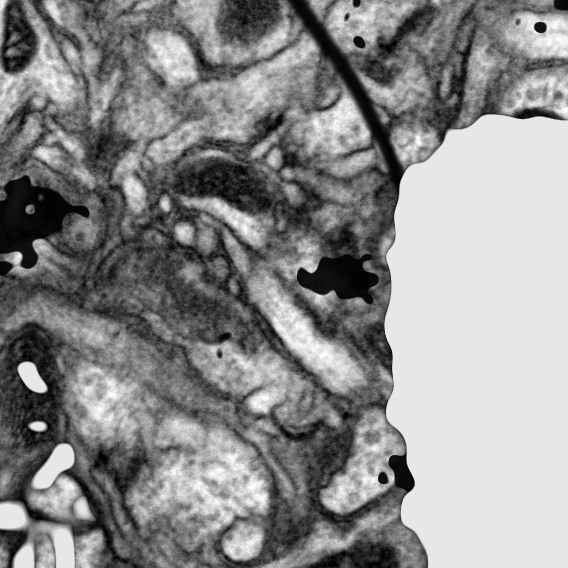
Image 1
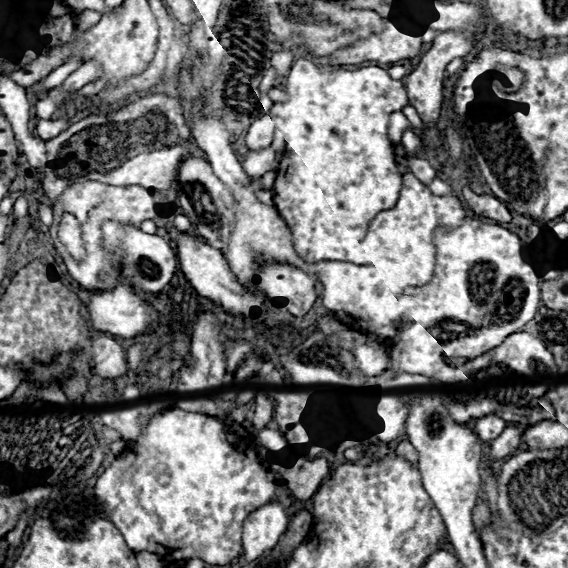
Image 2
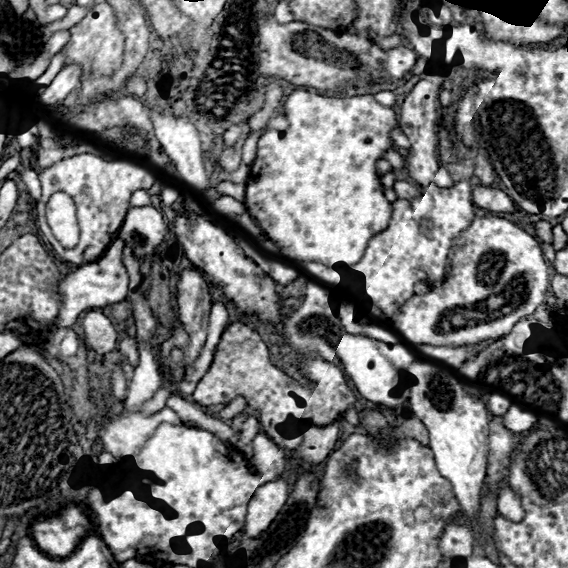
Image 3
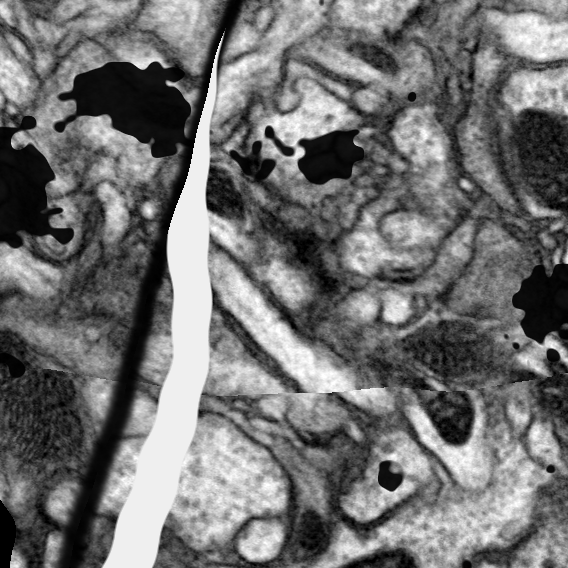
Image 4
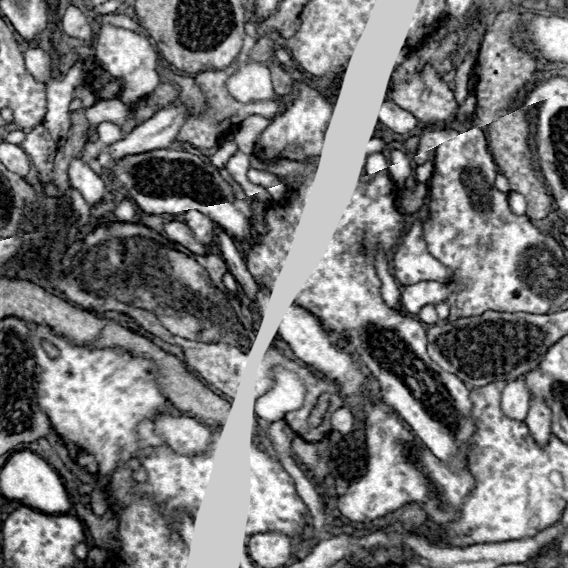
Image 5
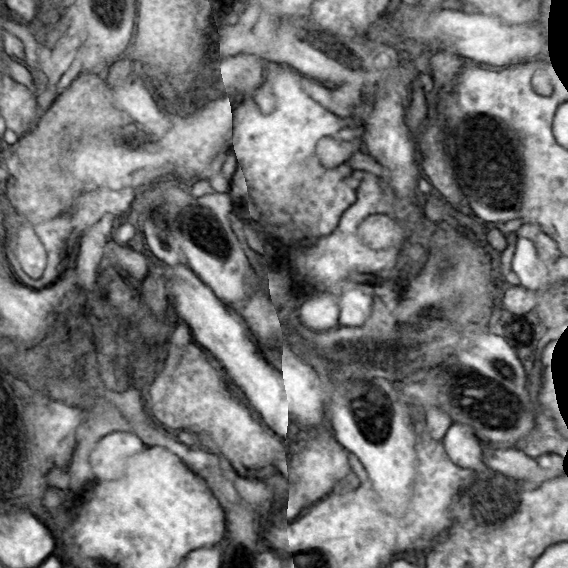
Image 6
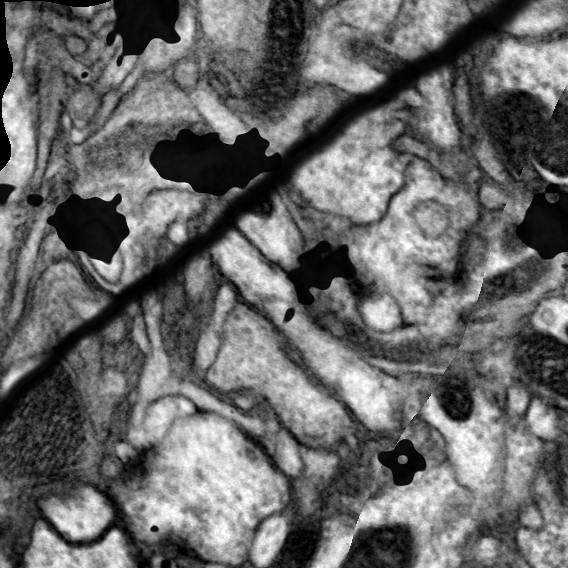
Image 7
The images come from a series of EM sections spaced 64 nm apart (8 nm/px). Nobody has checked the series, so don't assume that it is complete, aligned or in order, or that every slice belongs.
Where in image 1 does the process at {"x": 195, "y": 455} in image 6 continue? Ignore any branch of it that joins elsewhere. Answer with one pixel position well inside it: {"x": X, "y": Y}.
{"x": 268, "y": 425}

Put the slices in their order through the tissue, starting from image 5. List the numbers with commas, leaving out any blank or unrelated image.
5, 1, 4, 6, 7, 3, 2

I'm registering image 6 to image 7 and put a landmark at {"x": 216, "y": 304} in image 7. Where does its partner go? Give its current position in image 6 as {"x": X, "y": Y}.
{"x": 171, "y": 348}

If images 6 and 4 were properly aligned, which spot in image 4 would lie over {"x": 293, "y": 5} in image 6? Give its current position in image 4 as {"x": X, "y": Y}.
{"x": 314, "y": 3}

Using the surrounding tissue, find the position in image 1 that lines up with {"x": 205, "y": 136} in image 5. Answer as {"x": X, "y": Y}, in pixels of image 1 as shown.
{"x": 240, "y": 132}

